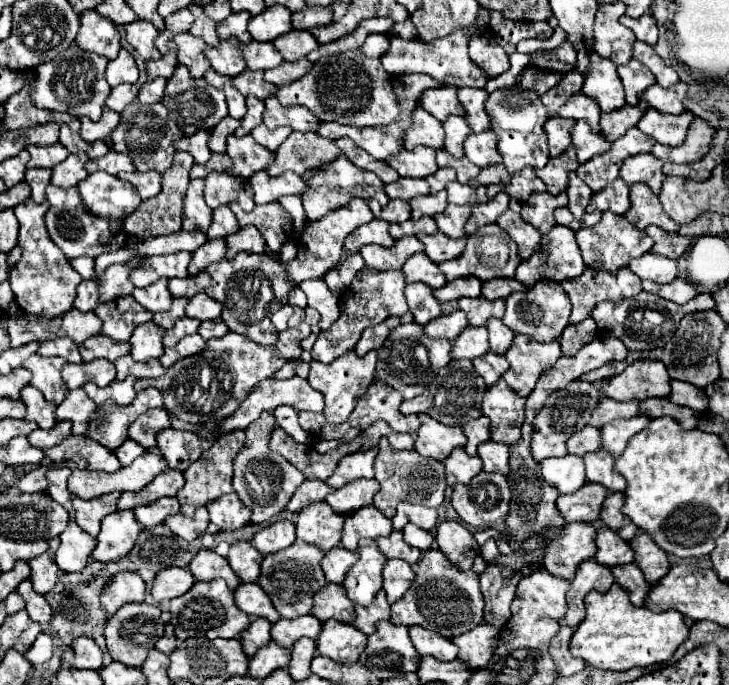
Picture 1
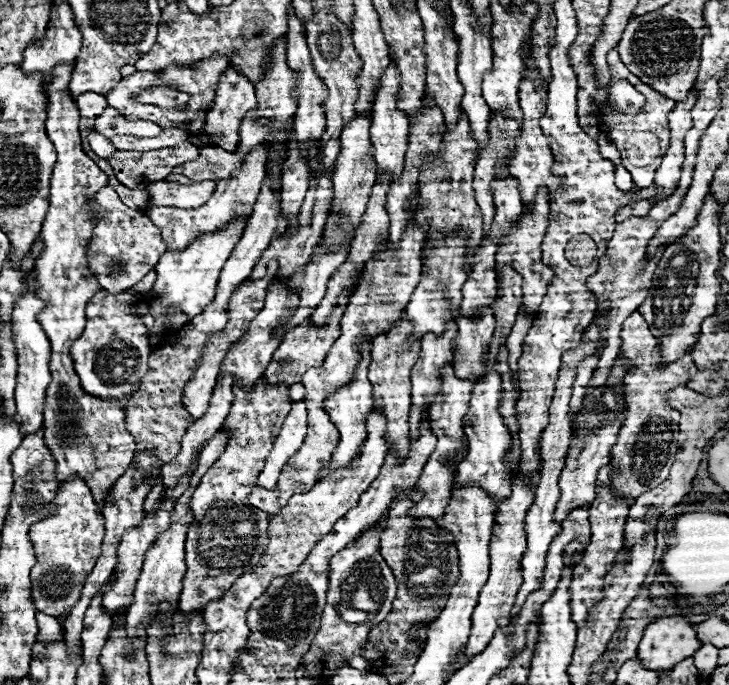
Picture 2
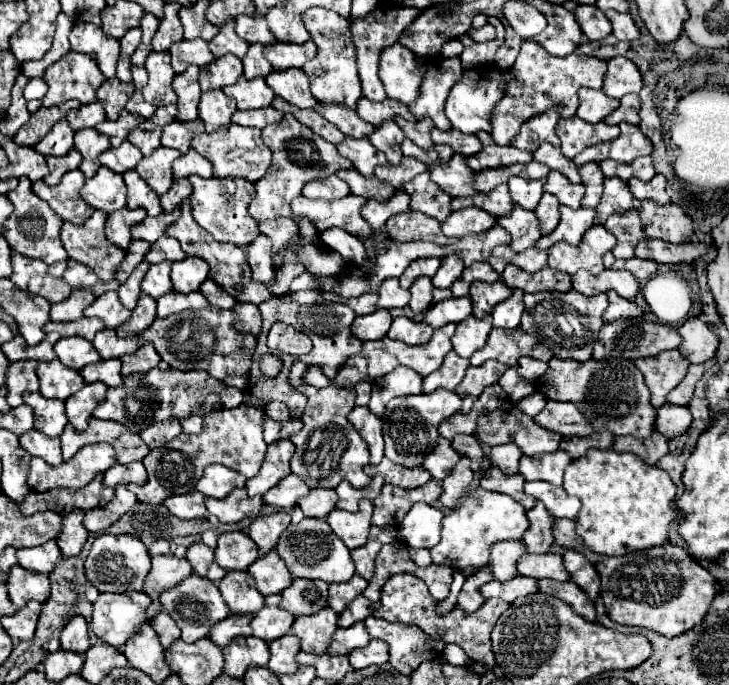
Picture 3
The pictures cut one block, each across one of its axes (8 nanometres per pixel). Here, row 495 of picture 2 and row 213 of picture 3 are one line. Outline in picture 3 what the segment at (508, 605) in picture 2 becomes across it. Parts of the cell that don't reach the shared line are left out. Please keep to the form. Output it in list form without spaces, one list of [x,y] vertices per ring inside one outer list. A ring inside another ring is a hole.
[[[516,204],[512,208],[512,214],[500,218],[498,224],[504,230],[510,232],[510,236],[512,236],[510,248],[514,252],[524,252],[526,248],[534,246],[540,240],[540,234],[542,234],[536,214],[530,212],[530,210],[524,210],[524,208],[516,206]]]

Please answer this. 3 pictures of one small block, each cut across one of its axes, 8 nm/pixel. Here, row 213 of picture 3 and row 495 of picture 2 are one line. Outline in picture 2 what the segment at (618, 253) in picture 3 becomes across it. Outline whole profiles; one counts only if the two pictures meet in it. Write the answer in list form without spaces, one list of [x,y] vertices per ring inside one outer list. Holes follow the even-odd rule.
[[[638,311],[624,320],[620,337],[622,343],[618,356],[628,358],[632,362],[632,374],[628,374],[628,378],[626,378],[628,412],[626,412],[626,418],[624,418],[620,434],[618,434],[618,442],[612,448],[612,462],[616,464],[616,472],[612,474],[612,488],[614,488],[614,494],[636,498],[642,492],[648,492],[648,490],[656,488],[660,482],[664,482],[668,478],[668,472],[670,472],[670,466],[674,462],[676,448],[678,448],[676,446],[676,436],[678,436],[678,418],[680,418],[680,414],[668,406],[666,392],[674,386],[686,384],[696,374],[696,364],[692,360],[692,350],[694,348],[690,348],[680,360],[664,364],[662,362],[662,352],[660,352],[660,342],[654,338],[647,322]]]

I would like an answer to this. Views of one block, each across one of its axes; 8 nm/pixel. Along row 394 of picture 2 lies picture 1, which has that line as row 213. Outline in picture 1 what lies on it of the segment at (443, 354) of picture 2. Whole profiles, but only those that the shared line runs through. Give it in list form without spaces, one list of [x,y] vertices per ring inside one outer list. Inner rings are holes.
[[[446,192],[438,194],[426,194],[426,196],[416,196],[410,200],[412,206],[412,218],[422,218],[422,216],[436,216],[438,212],[444,212],[446,208]]]

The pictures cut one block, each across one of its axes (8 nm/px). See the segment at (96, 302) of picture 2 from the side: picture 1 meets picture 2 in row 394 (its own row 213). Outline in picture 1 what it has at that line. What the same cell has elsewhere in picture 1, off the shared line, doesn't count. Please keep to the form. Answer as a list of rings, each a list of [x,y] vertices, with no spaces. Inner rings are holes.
[[[108,172],[90,174],[78,184],[78,190],[86,208],[106,220],[124,220],[140,204],[136,188]]]

